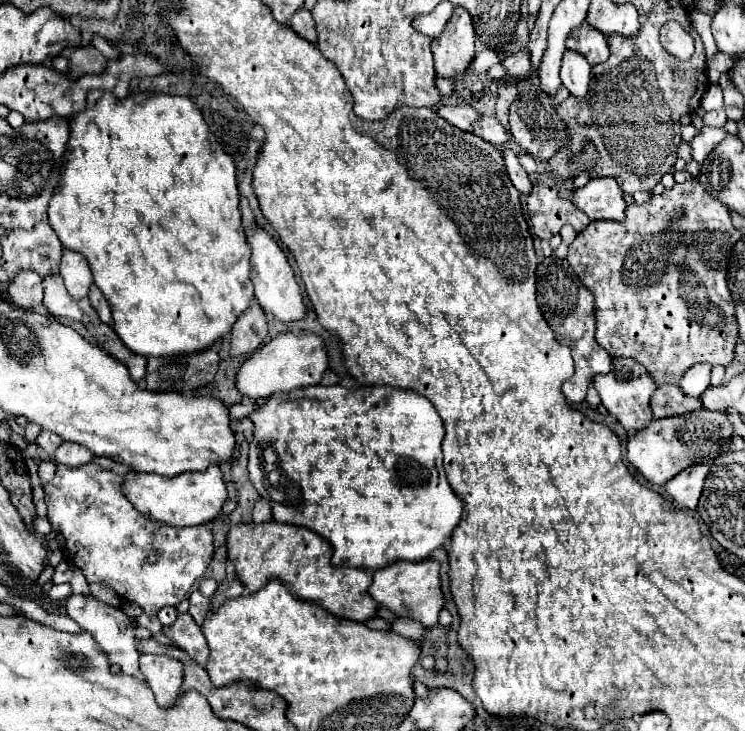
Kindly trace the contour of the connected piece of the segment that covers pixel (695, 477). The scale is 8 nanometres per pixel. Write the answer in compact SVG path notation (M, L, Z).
M707 465L705 467L689 467L689 471L681 471L677 479L671 479L665 485L665 491L681 505L687 509L697 509L701 491L703 491L703 481L707 475Z

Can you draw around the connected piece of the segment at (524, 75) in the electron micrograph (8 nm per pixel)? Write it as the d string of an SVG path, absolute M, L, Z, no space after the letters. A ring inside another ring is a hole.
M523 49L523 51L517 51L517 53L507 55L505 61L503 61L503 67L507 69L507 75L509 75L509 77L515 77L515 79L519 79L519 81L529 79L529 75L531 75L529 53Z

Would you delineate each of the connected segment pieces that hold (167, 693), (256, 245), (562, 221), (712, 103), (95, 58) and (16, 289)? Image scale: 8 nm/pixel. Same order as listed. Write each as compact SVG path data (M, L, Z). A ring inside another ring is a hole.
M141 655L139 665L149 689L155 693L157 703L161 707L171 707L183 683L181 661L169 655Z
M263 229L247 231L247 239L251 245L251 281L255 285L255 299L263 307L265 313L275 315L281 323L291 323L291 321L301 321L307 317L307 305L301 295L299 283L295 281L293 269L287 263L287 257L283 249L277 245L277 241Z
M537 175L537 179L549 179L545 183L537 183L527 197L527 219L531 225L533 237L551 239L563 225L573 225L579 233L589 225L589 217L573 205L571 199L561 197L555 189L555 179L551 175Z
M711 85L703 99L701 99L701 107L705 111L713 111L713 109L721 109L723 107L723 93L721 93L721 87L719 85Z
M91 45L87 47L75 47L73 51L69 51L69 59L71 59L71 71L69 77L77 79L81 73L99 73L105 67L105 57Z
M21 271L7 291L11 303L21 309L35 309L43 303L43 279L35 271Z

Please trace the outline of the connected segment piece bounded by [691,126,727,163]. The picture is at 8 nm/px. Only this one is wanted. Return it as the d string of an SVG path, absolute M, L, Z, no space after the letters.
M704 126L695 139L691 141L691 147L693 147L693 159L697 163L703 163L705 157L725 139L727 131L724 128L713 128Z

